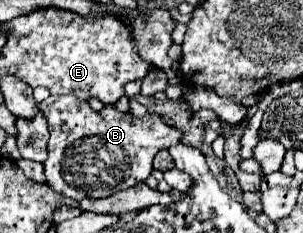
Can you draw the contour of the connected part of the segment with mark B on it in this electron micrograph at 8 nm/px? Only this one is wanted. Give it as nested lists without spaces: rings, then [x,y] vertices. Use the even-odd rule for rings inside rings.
[[[51,95],[39,105],[39,109],[43,109],[51,133],[47,143],[49,159],[45,161],[47,185],[57,193],[71,197],[75,201],[87,197],[103,199],[145,181],[151,175],[153,169],[151,161],[155,153],[161,149],[169,149],[169,145],[175,145],[177,141],[183,139],[183,131],[175,127],[167,127],[159,115],[145,115],[139,119],[133,113],[117,111],[113,105],[105,105],[101,111],[93,111],[87,101],[79,101],[73,95]]]

